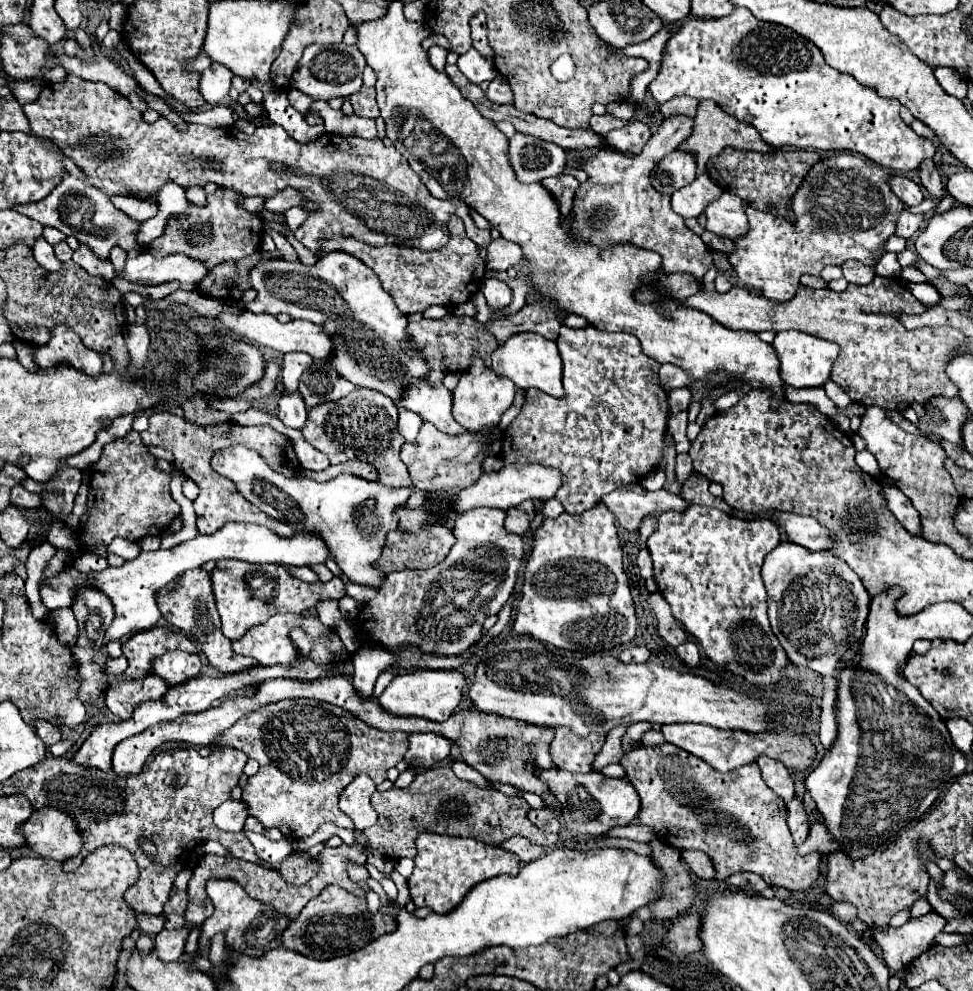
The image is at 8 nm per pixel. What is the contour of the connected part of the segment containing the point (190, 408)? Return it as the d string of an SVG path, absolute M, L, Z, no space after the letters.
M199 395L191 397L189 401L183 401L181 409L183 409L185 419L191 421L191 423L197 423L197 425L217 425L217 423L223 423L223 421L231 419L231 415L225 413L225 411L209 409L207 399L203 399Z

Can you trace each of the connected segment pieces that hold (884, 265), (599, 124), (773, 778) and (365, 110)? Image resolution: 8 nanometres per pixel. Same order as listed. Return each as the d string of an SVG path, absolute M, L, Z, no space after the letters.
M886 252L875 265L875 273L886 278L897 277L901 269L897 254L893 252Z
M593 115L591 121L589 121L591 129L593 129L595 133L599 133L599 135L607 135L609 131L623 127L625 123L627 123L627 121L615 119L615 117L611 117L611 115L601 115L601 117L599 117L599 115Z
M771 757L757 759L757 765L761 767L761 775L763 775L765 783L775 793L779 793L783 801L791 801L795 795L795 783L791 779L791 773L779 761L775 761Z
M361 87L359 93L353 93L353 95L347 97L347 99L351 101L355 115L359 115L359 117L369 117L369 119L379 117L379 109L377 109L377 103L375 103L375 89L371 89L371 87Z

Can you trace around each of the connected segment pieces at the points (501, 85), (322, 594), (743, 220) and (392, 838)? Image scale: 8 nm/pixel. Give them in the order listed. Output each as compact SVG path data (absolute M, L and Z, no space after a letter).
M497 75L493 81L491 81L491 85L489 85L489 89L485 91L485 97L489 99L489 101L493 101L493 103L499 103L499 105L509 105L509 103L513 103L513 91L511 91L511 87L507 87L507 81L501 77L501 75Z
M221 559L211 571L213 593L217 601L217 611L223 623L223 635L231 641L243 637L247 629L265 623L277 613L305 613L311 607L317 607L325 599L341 599L345 587L341 579L333 577L329 583L305 583L291 577L279 565L251 565L235 559Z
M723 193L715 203L707 205L707 231L727 237L727 239L739 239L747 235L749 221L743 209L743 199L739 199L733 193Z
M433 767L421 771L411 787L389 789L385 793L375 791L371 805L379 813L379 821L365 829L371 847L397 861L401 857L415 857L415 839L419 833L443 833L457 837L473 837L477 841L499 847L499 837L521 835L533 839L543 847L555 847L559 837L555 833L539 831L527 819L529 805L523 797L509 797L493 789L481 789L475 783L461 781L455 777L451 767Z

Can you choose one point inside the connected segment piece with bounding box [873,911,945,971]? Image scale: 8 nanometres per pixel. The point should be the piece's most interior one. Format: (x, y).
(900, 946)

